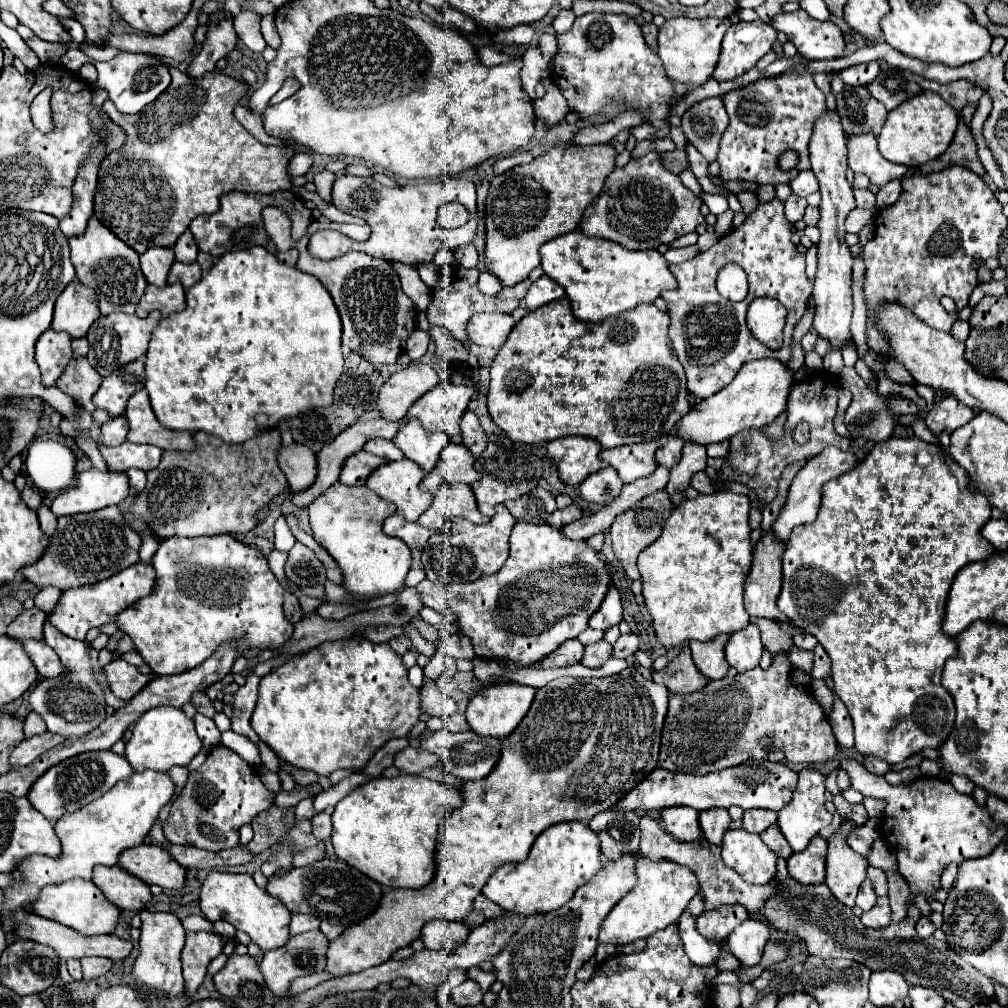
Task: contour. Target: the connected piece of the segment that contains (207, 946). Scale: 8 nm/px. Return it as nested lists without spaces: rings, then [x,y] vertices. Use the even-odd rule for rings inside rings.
[[[187,932],[185,948],[181,952],[185,996],[191,998],[203,984],[207,966],[223,952],[223,938],[215,932]]]

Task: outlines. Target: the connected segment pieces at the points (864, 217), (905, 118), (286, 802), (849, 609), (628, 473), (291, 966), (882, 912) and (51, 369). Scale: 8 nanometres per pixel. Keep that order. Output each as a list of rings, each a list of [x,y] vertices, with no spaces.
[[[855,208],[855,210],[851,210],[851,214],[845,220],[847,232],[855,232],[855,234],[859,234],[861,228],[867,226],[867,224],[873,224],[873,210]]]
[[[931,90],[921,92],[889,112],[885,126],[877,136],[879,152],[889,162],[917,168],[929,160],[935,160],[949,148],[955,136],[957,124],[959,124],[959,114],[955,108],[951,108],[939,94]]]
[[[303,788],[303,790],[293,790],[293,792],[279,790],[279,792],[273,794],[273,798],[275,798],[273,804],[279,806],[279,808],[287,808],[287,806],[295,806],[301,798],[307,798],[307,796],[311,796],[311,794],[307,792],[307,788]]]
[[[891,436],[885,442],[879,442],[873,446],[873,450],[867,454],[867,458],[855,466],[853,470],[845,472],[843,476],[829,480],[821,490],[821,508],[817,514],[817,520],[805,526],[795,526],[791,532],[791,538],[787,542],[787,548],[783,552],[783,588],[779,596],[779,608],[781,612],[795,622],[805,632],[813,634],[819,644],[825,648],[825,652],[831,658],[831,674],[835,688],[833,692],[843,700],[843,704],[849,710],[849,716],[855,726],[855,748],[863,756],[879,756],[881,760],[889,764],[903,762],[905,758],[917,754],[923,748],[935,748],[939,746],[947,734],[953,728],[955,720],[955,706],[951,694],[941,686],[941,672],[947,658],[957,654],[955,640],[947,640],[943,632],[939,632],[939,620],[943,620],[943,604],[947,600],[947,592],[951,588],[951,582],[955,574],[977,560],[987,560],[993,554],[993,546],[983,538],[981,530],[991,520],[991,504],[987,498],[983,498],[977,490],[967,472],[959,468],[953,460],[947,458],[945,450],[939,446],[931,446],[919,438],[895,438]]]
[[[643,442],[601,450],[599,456],[619,472],[623,482],[633,482],[655,472],[655,468],[659,466],[659,462],[655,460],[655,450],[657,442]]]
[[[309,930],[305,934],[297,934],[297,936],[291,936],[289,942],[277,950],[269,950],[265,952],[261,964],[259,964],[259,970],[265,978],[265,984],[267,988],[277,996],[277,998],[283,998],[289,994],[289,988],[291,988],[291,982],[299,976],[307,976],[307,974],[315,974],[315,972],[323,972],[325,970],[325,962],[327,962],[327,948],[329,948],[329,942],[327,938],[319,932],[319,930]]]
[[[883,896],[883,898],[877,898],[877,904],[869,912],[863,912],[861,922],[867,928],[887,928],[891,924],[889,916],[891,916],[889,900],[887,900],[887,896]]]
[[[49,328],[45,334],[41,334],[35,344],[35,360],[41,370],[41,384],[45,388],[55,386],[71,358],[71,338],[65,332],[61,334]]]

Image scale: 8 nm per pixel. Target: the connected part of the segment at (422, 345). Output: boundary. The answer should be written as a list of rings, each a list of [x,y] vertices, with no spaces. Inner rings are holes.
[[[415,330],[409,340],[407,340],[407,346],[405,346],[405,354],[413,360],[413,362],[419,362],[423,358],[423,354],[427,352],[427,344],[429,344],[429,334],[423,332],[423,330]]]

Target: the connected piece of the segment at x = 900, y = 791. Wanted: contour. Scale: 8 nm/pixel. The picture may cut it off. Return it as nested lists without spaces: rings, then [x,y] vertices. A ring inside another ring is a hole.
[[[841,758],[841,768],[849,774],[851,786],[857,792],[887,802],[881,820],[881,838],[893,848],[899,872],[909,884],[911,904],[907,906],[907,918],[915,922],[921,918],[921,910],[915,906],[915,896],[921,894],[925,900],[931,900],[941,888],[939,878],[949,864],[963,864],[965,860],[989,856],[1007,834],[1007,828],[993,824],[985,808],[977,806],[971,796],[959,794],[953,784],[943,778],[917,778],[915,782],[893,786],[887,784],[883,776],[867,772],[863,764],[855,760]]]

